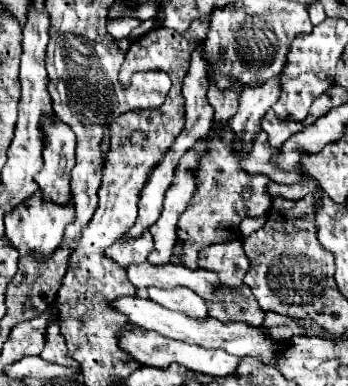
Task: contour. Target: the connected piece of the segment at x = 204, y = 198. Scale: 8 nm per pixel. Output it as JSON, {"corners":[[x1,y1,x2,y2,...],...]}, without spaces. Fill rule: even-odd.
{"corners":[[212,125,212,135,208,135,206,153,200,155,196,169,196,193,192,195,184,215,178,221,178,239,182,241,182,255,178,259,180,265,188,269,198,267,198,251,214,245,214,243,228,243,232,239,240,239,240,221,244,217,260,217,264,215,272,201,264,191,266,183,270,181,264,175,250,175,240,165,240,155,236,149,222,141,224,125],[224,211,224,219,222,219],[238,229,238,231,226,231]]}

